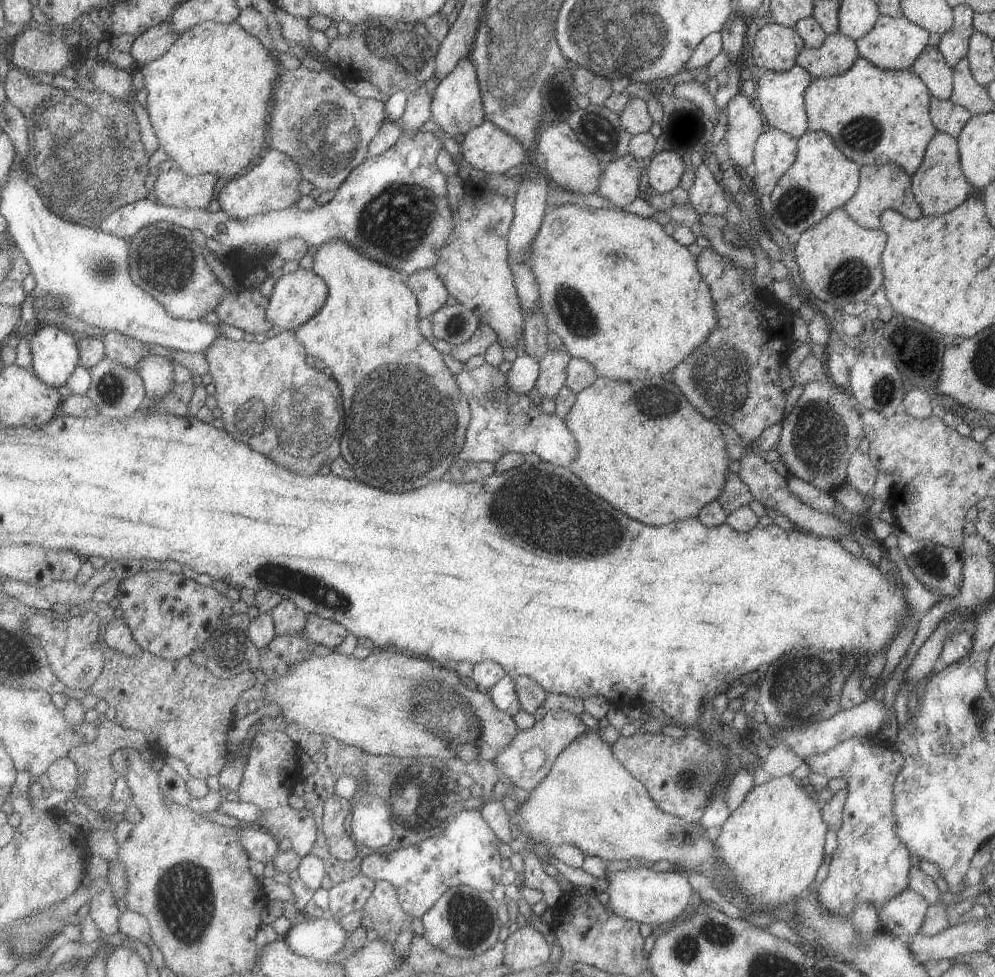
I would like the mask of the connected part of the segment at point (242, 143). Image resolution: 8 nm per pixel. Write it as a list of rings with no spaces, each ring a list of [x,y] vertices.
[[[237,21],[199,24],[185,32],[163,57],[142,66],[148,91],[146,110],[168,160],[192,177],[214,173],[231,180],[245,175],[253,162],[261,160],[263,150],[270,149],[269,116],[280,68],[275,51],[268,50]]]

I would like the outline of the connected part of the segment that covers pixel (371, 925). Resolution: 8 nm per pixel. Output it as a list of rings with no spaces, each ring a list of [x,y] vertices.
[[[377,881],[371,898],[363,908],[365,929],[375,930],[378,938],[395,946],[401,958],[411,952],[411,942],[415,938],[413,918],[401,906],[397,888],[388,881]]]

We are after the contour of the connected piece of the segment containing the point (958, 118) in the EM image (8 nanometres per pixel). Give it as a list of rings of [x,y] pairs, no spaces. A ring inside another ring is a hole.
[[[931,97],[929,100],[929,119],[935,131],[953,139],[956,139],[971,116],[965,108],[953,104],[949,99],[938,100]]]

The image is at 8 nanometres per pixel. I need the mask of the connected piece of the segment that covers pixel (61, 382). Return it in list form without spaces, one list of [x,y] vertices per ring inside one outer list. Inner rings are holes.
[[[58,324],[47,325],[38,330],[30,340],[30,349],[32,350],[32,368],[42,382],[53,388],[59,388],[68,385],[69,378],[72,378],[73,372],[80,366],[80,346],[78,345],[72,331],[65,332],[59,328]]]

